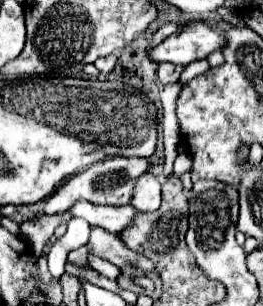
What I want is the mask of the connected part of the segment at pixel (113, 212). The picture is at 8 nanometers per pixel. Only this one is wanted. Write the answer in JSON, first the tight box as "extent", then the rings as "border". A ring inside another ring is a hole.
{"extent":[69,203,135,233],"border":[[[75,203],[69,209],[71,217],[81,217],[85,219],[89,225],[107,229],[111,233],[121,233],[127,225],[131,225],[133,217],[135,217],[135,209],[131,205],[121,205],[121,207],[97,207],[93,203]]]}

